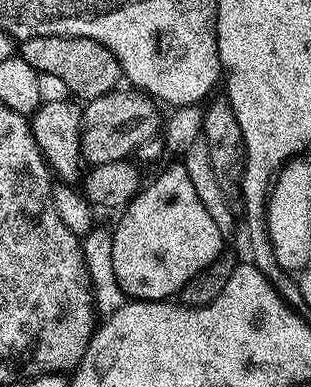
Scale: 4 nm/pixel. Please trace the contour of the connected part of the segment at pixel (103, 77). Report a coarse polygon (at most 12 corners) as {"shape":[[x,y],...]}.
{"shape":[[22,39],[19,54],[81,101],[118,90],[119,61],[99,41]]}

